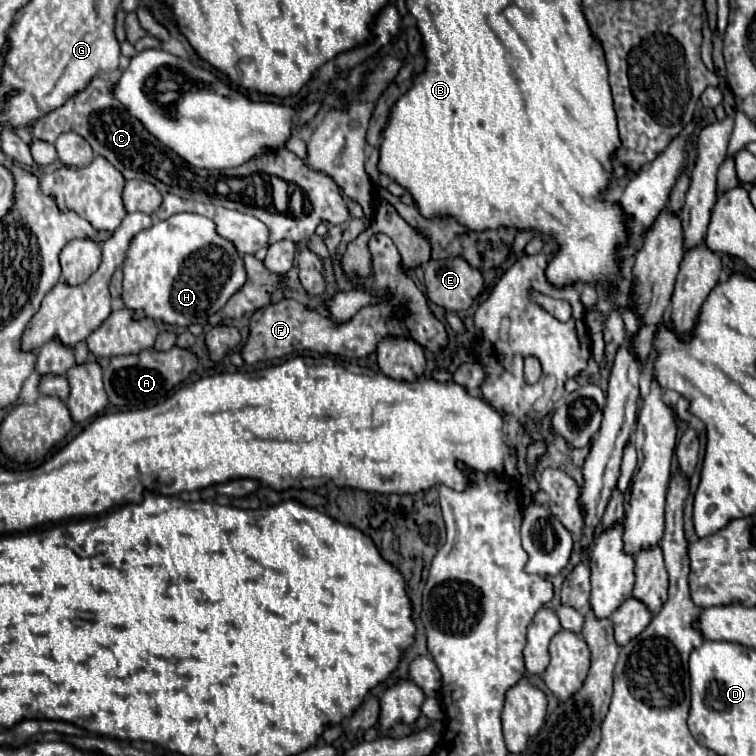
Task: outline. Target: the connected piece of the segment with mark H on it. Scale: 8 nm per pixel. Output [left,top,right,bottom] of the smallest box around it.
[123,213,245,327]

